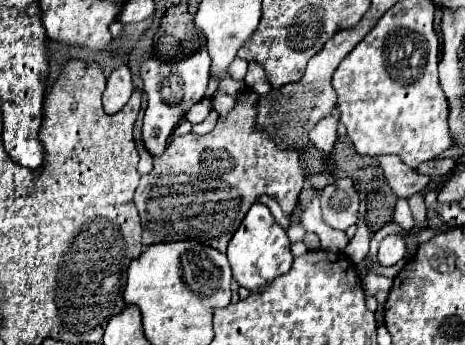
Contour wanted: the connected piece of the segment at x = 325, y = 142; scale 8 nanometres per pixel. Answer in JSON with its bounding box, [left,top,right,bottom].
[309,107,341,153]

